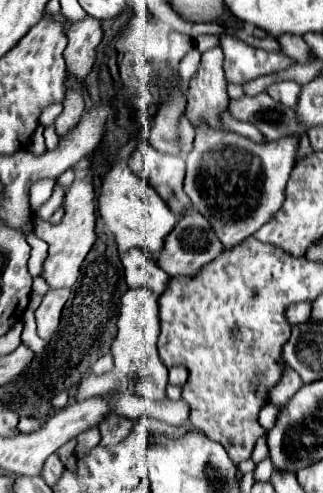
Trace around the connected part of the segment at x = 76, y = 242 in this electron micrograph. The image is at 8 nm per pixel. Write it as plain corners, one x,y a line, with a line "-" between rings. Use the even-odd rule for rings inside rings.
88,172
82,178
76,178
72,186
66,190
64,196
64,218
60,224
52,226
38,216
32,218
34,224
34,234
48,242
48,258
44,262
44,280
48,282
50,288
72,288
72,284
78,278
80,266
90,252
90,248
96,242
96,208
94,208
94,184
92,184
92,172

